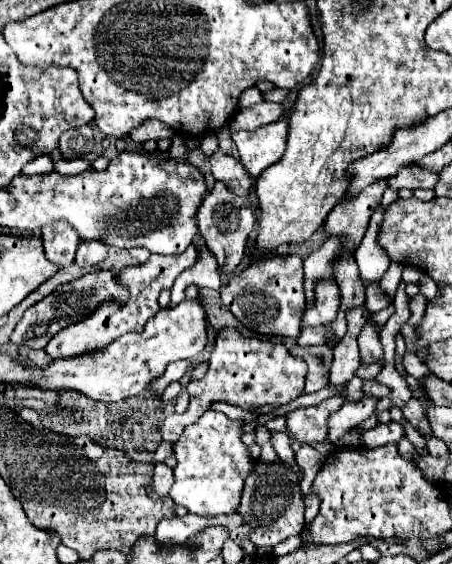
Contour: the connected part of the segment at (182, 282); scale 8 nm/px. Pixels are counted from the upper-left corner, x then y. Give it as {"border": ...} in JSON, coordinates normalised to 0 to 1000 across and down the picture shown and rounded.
{"border":[[[434,424],[434,431],[438,431],[438,441],[442,441],[442,459],[434,463],[434,470],[425,477],[412,477],[385,498],[381,530],[376,530],[372,548],[389,544],[407,530],[407,512],[429,498],[438,498],[442,509],[465,509],[465,512],[478,512],[478,516],[491,512],[491,498],[487,498],[487,488],[482,488],[482,477],[478,477],[478,459],[469,456],[469,449],[460,449],[451,441],[451,431],[442,424]]]}

